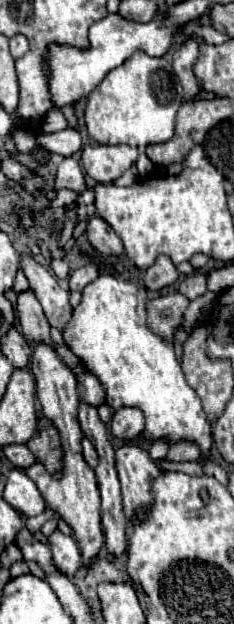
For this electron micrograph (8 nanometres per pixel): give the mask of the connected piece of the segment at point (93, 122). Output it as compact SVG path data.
M136 52L122 66L110 70L90 92L84 120L88 134L100 144L162 144L174 136L174 120L182 100L182 86L170 62Z

